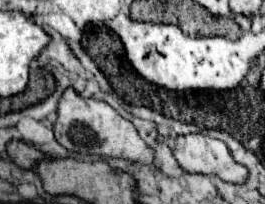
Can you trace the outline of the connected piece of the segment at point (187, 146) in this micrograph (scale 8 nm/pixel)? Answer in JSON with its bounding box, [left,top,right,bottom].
[169,134,247,184]

